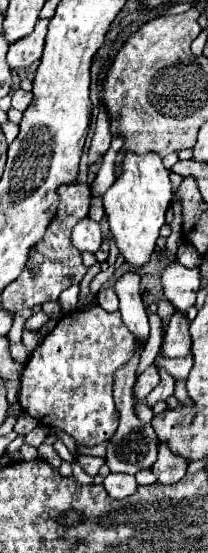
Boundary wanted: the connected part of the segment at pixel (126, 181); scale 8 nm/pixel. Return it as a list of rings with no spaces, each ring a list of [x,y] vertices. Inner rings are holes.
[[[124,152],[124,160],[120,164],[122,172],[116,176],[114,184],[104,194],[104,210],[110,220],[110,230],[116,238],[116,246],[120,254],[130,262],[132,268],[142,266],[158,240],[158,232],[164,224],[164,214],[172,200],[172,184],[168,178],[168,170],[162,164],[162,158],[156,152],[136,154]]]

